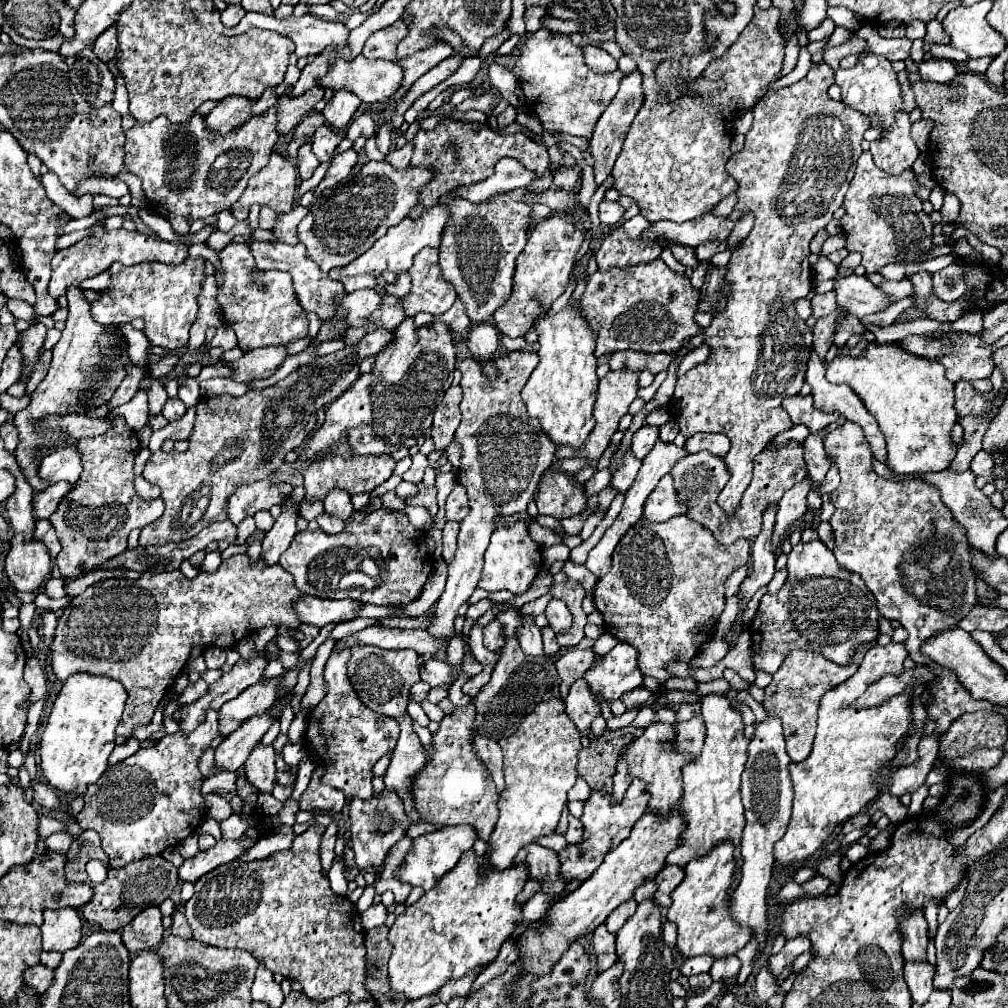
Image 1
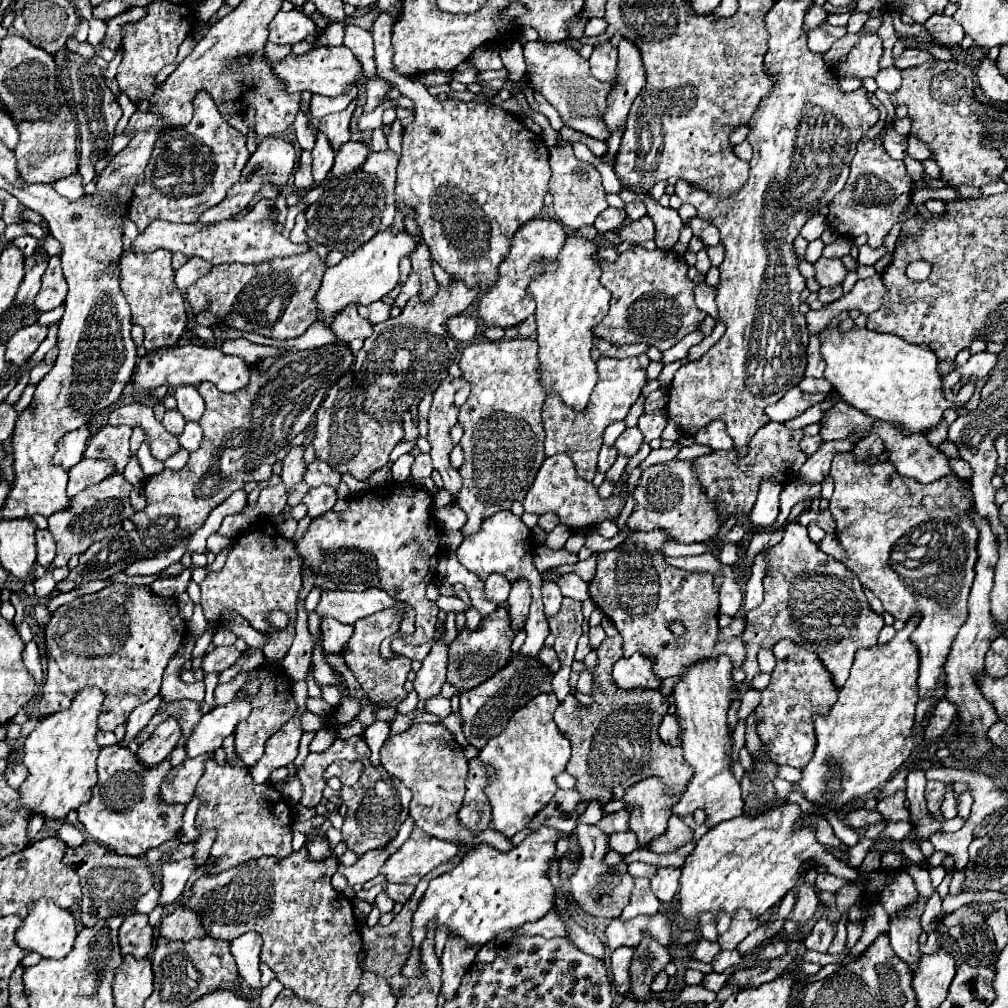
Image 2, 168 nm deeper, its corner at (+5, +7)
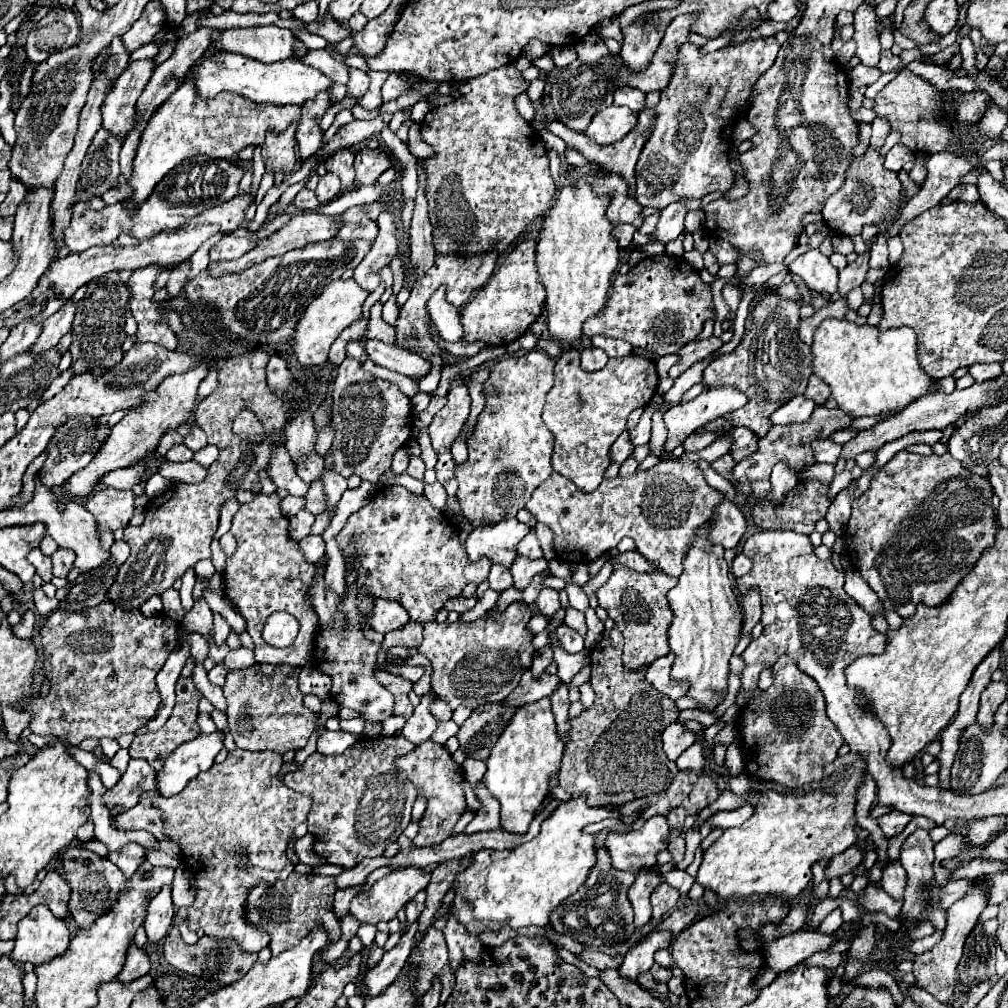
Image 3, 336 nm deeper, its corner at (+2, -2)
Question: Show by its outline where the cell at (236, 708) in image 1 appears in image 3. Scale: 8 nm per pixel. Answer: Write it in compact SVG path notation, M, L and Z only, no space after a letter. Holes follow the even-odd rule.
M222 732L200 734L178 746L178 750L174 750L174 754L170 754L164 762L162 772L156 772L156 790L160 796L176 796L194 776L214 764L214 758L222 746Z

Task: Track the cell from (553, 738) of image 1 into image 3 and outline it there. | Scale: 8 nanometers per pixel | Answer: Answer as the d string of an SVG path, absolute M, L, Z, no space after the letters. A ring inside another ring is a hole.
M548 698L520 706L514 712L486 760L488 770L484 774L486 788L500 802L502 830L514 834L524 834L528 830L536 810L548 794L548 778L560 768L562 752L564 742L556 734L556 722Z

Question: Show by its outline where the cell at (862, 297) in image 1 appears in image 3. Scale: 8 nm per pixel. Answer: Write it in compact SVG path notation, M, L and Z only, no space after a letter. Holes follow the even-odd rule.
M808 250L790 264L790 272L798 274L810 290L834 294L838 290L838 270L820 250Z

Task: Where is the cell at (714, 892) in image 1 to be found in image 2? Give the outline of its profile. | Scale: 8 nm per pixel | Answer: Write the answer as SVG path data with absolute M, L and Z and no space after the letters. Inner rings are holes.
M779 803L761 817L741 815L709 829L697 841L681 867L683 875L679 879L677 911L683 917L683 923L699 923L699 913L705 911L715 917L725 911L733 917L739 909L747 909L753 919L757 919L795 887L797 873L803 869L807 859L815 859L817 865L825 865L825 869L835 877L857 881L859 869L849 867L817 843L813 827L809 827L801 815L803 813L797 803Z

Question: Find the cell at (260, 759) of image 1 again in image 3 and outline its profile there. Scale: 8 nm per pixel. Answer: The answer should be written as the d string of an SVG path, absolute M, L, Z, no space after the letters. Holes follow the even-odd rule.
M252 664L248 668L228 672L222 690L228 702L226 716L230 734L238 748L256 752L274 750L284 754L288 750L300 750L306 746L320 714L302 704L302 692L298 688L300 670L300 666L286 664Z

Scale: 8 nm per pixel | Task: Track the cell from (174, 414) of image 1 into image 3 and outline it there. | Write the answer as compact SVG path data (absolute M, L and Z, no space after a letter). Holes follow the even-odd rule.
M184 444L174 446L174 448L166 454L166 458L168 458L170 462L188 462L188 460L192 460L192 456L194 456L194 452L192 452L190 448L186 448Z

